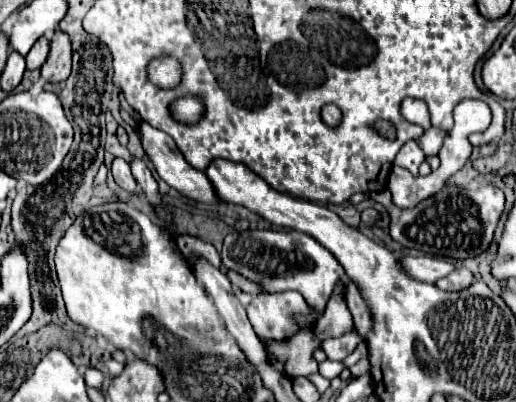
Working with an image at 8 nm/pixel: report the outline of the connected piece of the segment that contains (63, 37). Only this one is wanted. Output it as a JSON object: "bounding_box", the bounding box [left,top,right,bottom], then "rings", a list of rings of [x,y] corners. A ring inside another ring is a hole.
{"bounding_box":[40,33,70,83],"rings":[[[54,33],[52,41],[50,41],[50,55],[46,59],[46,63],[42,65],[40,73],[48,83],[60,83],[66,81],[70,75],[70,39],[66,33]]]}

